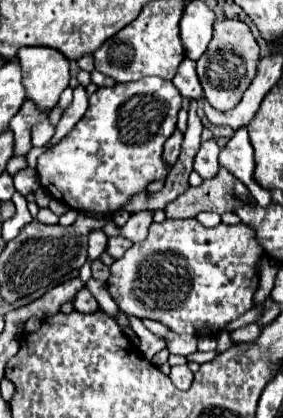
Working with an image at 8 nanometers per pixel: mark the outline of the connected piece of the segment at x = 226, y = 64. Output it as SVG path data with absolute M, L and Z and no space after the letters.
M224 19L214 23L214 35L208 43L204 55L196 61L196 71L200 77L200 85L204 89L204 97L218 111L230 111L240 103L244 89L252 83L256 75L256 65L260 59L260 47L250 31L250 27L240 19Z

